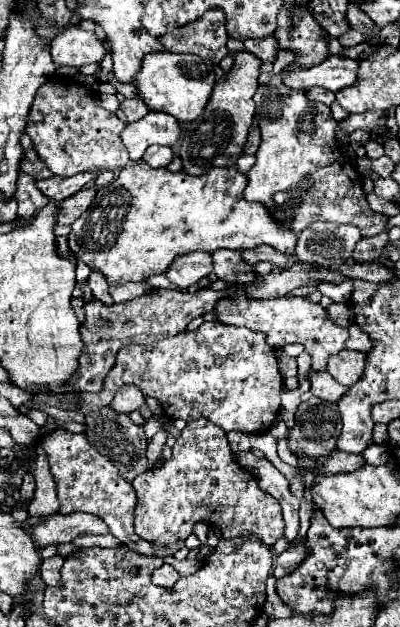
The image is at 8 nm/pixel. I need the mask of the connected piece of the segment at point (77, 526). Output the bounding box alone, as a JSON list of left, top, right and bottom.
[30,513,110,547]

